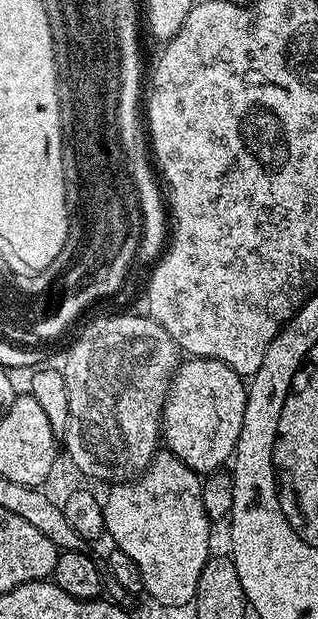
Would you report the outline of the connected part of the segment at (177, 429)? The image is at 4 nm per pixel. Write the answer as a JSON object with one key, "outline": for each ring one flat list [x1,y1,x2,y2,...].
{"outline":[[187,357,175,368,167,402,163,404,161,439,166,450,200,476,226,468,245,421,248,384,244,376,216,359]]}

